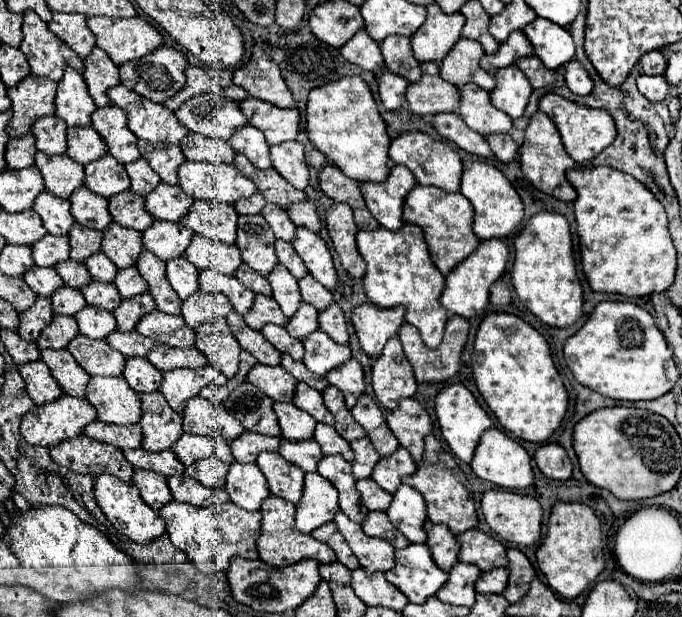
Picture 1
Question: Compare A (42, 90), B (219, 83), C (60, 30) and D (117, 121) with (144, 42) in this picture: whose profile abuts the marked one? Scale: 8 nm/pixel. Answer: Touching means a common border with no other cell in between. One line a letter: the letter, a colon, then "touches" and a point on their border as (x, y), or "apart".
A: apart
B: apart
C: touches (91, 31)
D: apart

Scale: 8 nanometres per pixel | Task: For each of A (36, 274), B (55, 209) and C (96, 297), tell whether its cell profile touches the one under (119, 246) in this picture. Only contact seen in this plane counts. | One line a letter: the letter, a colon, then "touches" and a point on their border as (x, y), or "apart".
A: apart
B: apart
C: apart

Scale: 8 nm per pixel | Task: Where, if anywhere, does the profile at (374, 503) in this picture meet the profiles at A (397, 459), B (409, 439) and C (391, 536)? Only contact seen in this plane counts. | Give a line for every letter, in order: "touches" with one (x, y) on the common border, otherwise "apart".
A: touches (381, 486)
B: apart
C: touches (377, 510)

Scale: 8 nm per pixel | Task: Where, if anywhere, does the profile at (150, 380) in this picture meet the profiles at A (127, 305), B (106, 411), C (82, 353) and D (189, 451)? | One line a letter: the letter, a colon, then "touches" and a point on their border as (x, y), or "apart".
A: apart
B: touches (129, 385)
C: touches (123, 366)
D: apart

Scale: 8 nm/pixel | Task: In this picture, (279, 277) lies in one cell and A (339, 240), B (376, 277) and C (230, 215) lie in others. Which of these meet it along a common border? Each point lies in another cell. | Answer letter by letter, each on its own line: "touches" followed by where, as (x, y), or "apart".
A: apart
B: apart
C: apart

